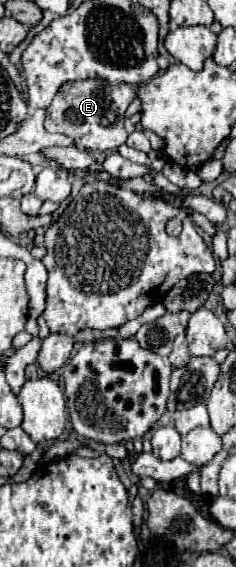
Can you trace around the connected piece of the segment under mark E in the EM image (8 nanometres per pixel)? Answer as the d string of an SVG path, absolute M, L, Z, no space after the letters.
M98 80L66 82L66 86L62 86L62 90L56 94L54 102L46 110L44 128L48 132L60 132L70 136L78 148L90 152L116 150L118 146L126 144L128 134L124 130L124 112L134 96L134 88L128 84L106 86L106 82Z

